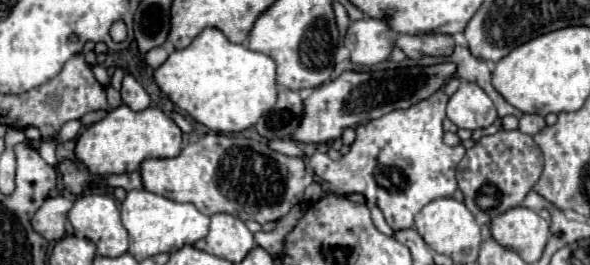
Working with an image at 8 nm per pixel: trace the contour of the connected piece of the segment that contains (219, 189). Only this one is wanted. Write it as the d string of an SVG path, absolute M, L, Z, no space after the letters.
M217 133L205 135L199 143L189 143L179 157L145 159L139 165L139 173L143 187L151 193L193 203L205 215L231 213L261 225L287 215L293 205L303 201L309 185L303 159L271 151L261 141Z

